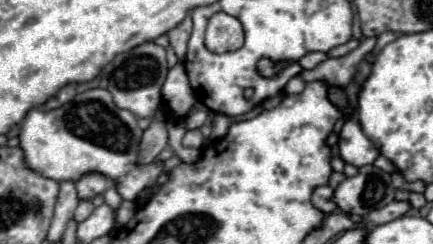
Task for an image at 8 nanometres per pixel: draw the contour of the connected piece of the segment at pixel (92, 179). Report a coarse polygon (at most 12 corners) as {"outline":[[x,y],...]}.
{"outline":[[86,174],[76,182],[80,200],[92,200],[108,188],[102,174]]}

